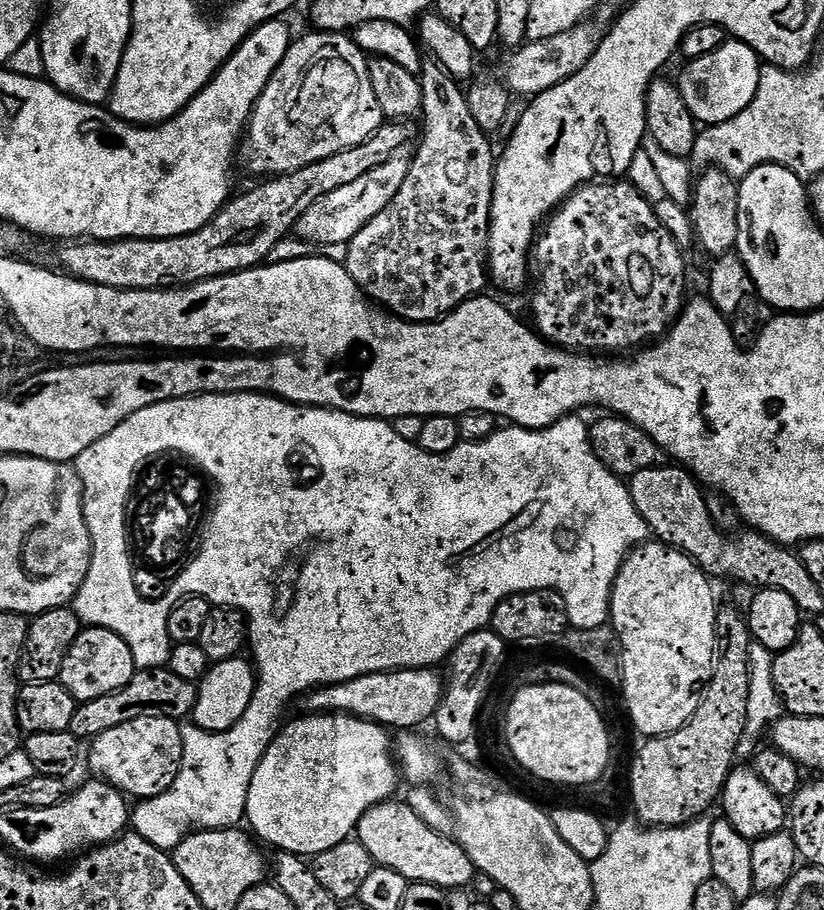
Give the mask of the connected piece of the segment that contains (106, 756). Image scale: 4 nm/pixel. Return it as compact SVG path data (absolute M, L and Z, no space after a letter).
M139 716L97 736L89 748L92 774L138 800L157 797L173 785L184 753L181 725L168 716Z

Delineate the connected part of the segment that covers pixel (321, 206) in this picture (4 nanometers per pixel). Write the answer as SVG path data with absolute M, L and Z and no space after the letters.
M403 151L395 152L382 166L366 170L362 178L326 194L326 198L318 198L318 202L314 202L314 206L310 206L310 210L298 218L295 235L313 245L349 244L354 234L358 234L358 230L362 230L370 218L378 218L378 214L382 214L382 210L394 202L394 194L402 190L402 182L406 182L406 174L412 165L412 156L404 155Z

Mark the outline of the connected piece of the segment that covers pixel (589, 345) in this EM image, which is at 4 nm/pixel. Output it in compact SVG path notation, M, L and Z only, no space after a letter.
M616 178L611 182L589 182L582 188L577 188L563 205L552 213L550 219L543 225L542 235L534 245L534 264L544 268L544 276L548 281L544 288L548 292L536 292L532 296L532 312L536 315L535 331L550 344L569 350L579 350L585 354L616 354L619 348L639 349L659 341L668 329L676 323L686 303L684 296L684 256L676 245L674 237L668 233L666 225L660 221L657 209L629 183L627 179Z

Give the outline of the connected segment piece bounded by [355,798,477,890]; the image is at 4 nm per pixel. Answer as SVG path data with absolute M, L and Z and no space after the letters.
M399 799L385 800L360 819L355 835L366 846L373 865L389 868L402 878L418 884L433 884L445 890L464 888L477 875L472 857L466 854L459 840L443 832L435 832L422 822L411 803L399 804Z

